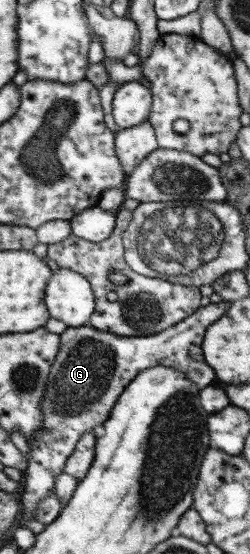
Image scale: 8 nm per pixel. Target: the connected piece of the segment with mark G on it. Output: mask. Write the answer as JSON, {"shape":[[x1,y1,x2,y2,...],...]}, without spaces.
{"shape":[[210,302,180,323,144,337,122,337,90,325,67,327,60,334,60,351,51,365,46,391,41,399,44,429,27,441,30,451,21,499,22,521,16,527,25,527,25,523,35,517,41,499,55,489,56,476,63,471,82,434,107,421,118,397,142,370,154,366,171,367,186,374,200,390,216,379,214,369,210,369,202,357,202,339,206,327,228,311,228,305,229,302]]}

